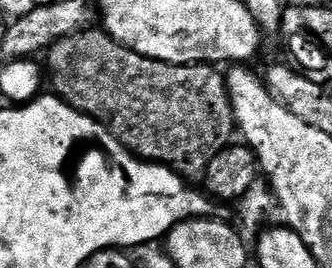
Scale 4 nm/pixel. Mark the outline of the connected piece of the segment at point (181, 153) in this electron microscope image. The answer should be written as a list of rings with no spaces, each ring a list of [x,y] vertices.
[[[87,27],[54,42],[46,50],[46,72],[51,72],[51,85],[76,113],[87,113],[106,125],[108,132],[119,140],[126,152],[157,165],[170,165],[184,179],[202,178],[213,155],[224,144],[223,137],[233,133],[231,100],[227,94],[227,78],[211,63],[178,65],[149,59],[121,43],[117,43],[102,28]]]

